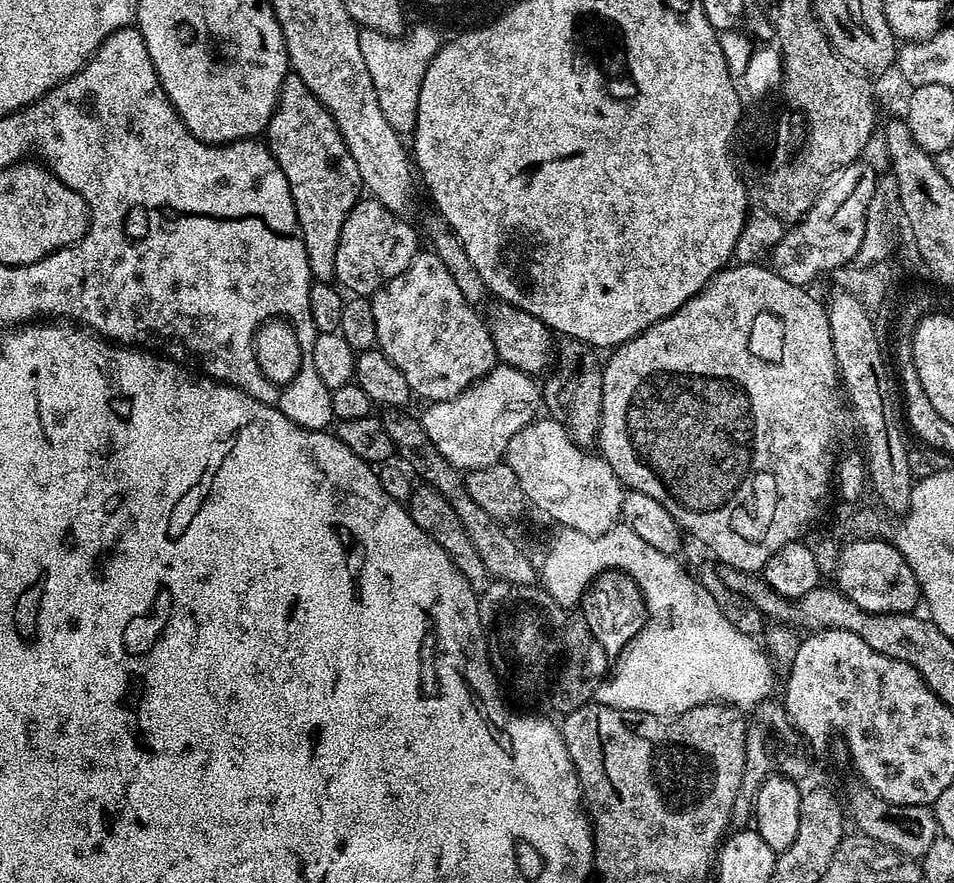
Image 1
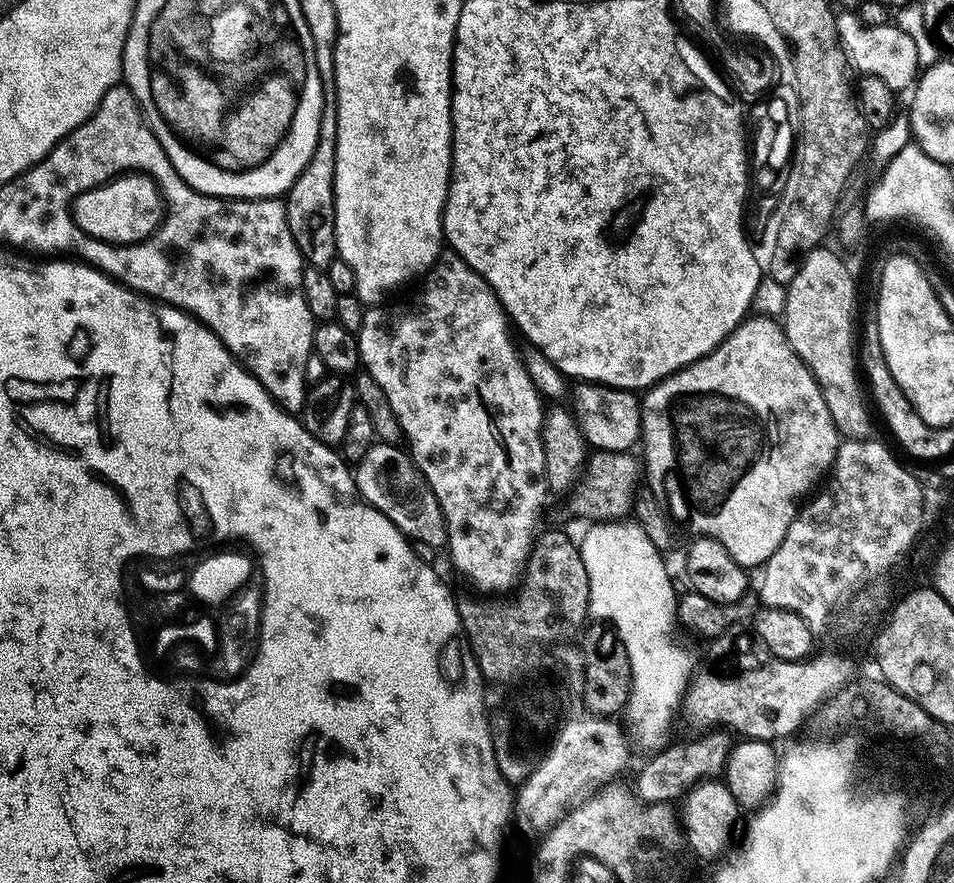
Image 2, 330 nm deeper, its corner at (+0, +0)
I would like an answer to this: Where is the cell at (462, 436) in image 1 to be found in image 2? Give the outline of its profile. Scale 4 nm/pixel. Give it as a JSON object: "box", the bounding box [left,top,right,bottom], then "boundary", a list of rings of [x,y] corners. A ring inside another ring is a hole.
{"box":[354,442,448,550],"boundary":[[[379,442],[373,444],[355,465],[354,475],[360,497],[386,514],[386,518],[390,518],[390,522],[394,522],[409,540],[426,542],[426,546],[434,546],[437,550],[447,545],[448,531],[438,498],[434,498],[434,490],[430,490],[425,476],[417,470],[416,463],[403,447]]]}

